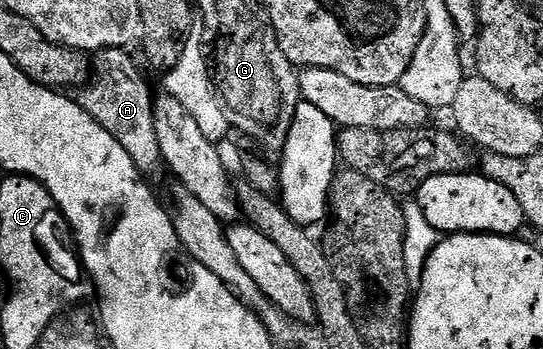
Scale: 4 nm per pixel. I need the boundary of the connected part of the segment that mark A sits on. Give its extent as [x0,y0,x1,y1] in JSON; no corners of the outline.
[78,48,162,174]

